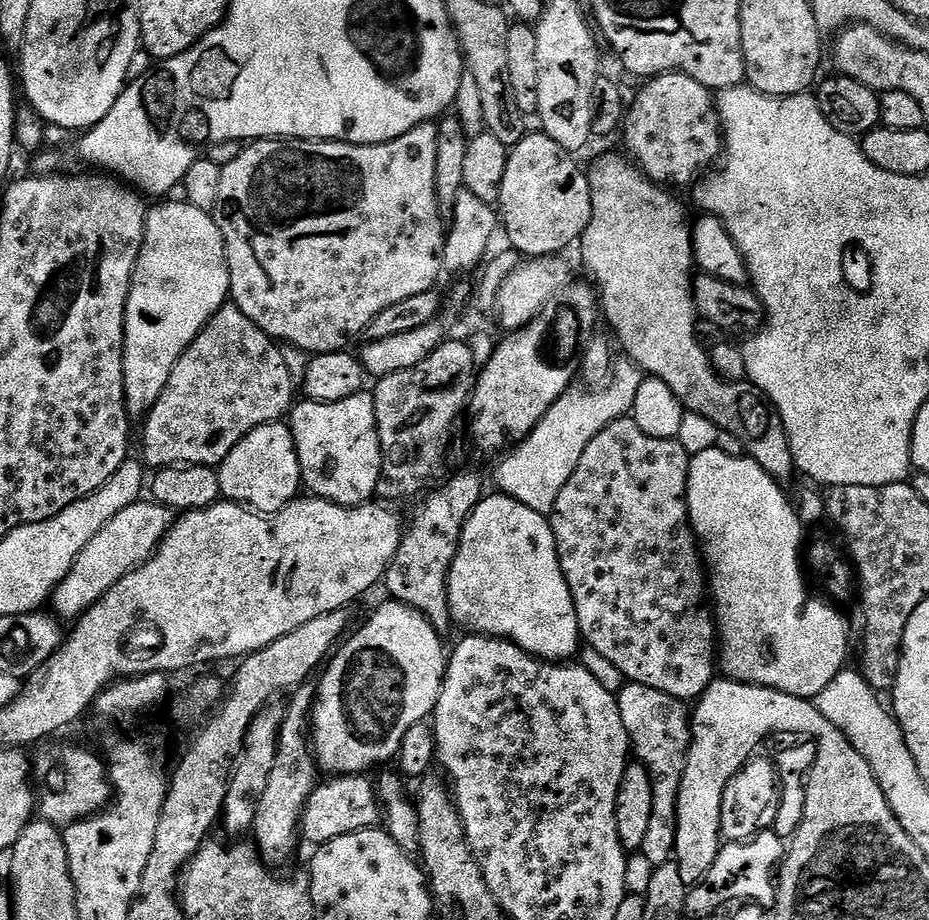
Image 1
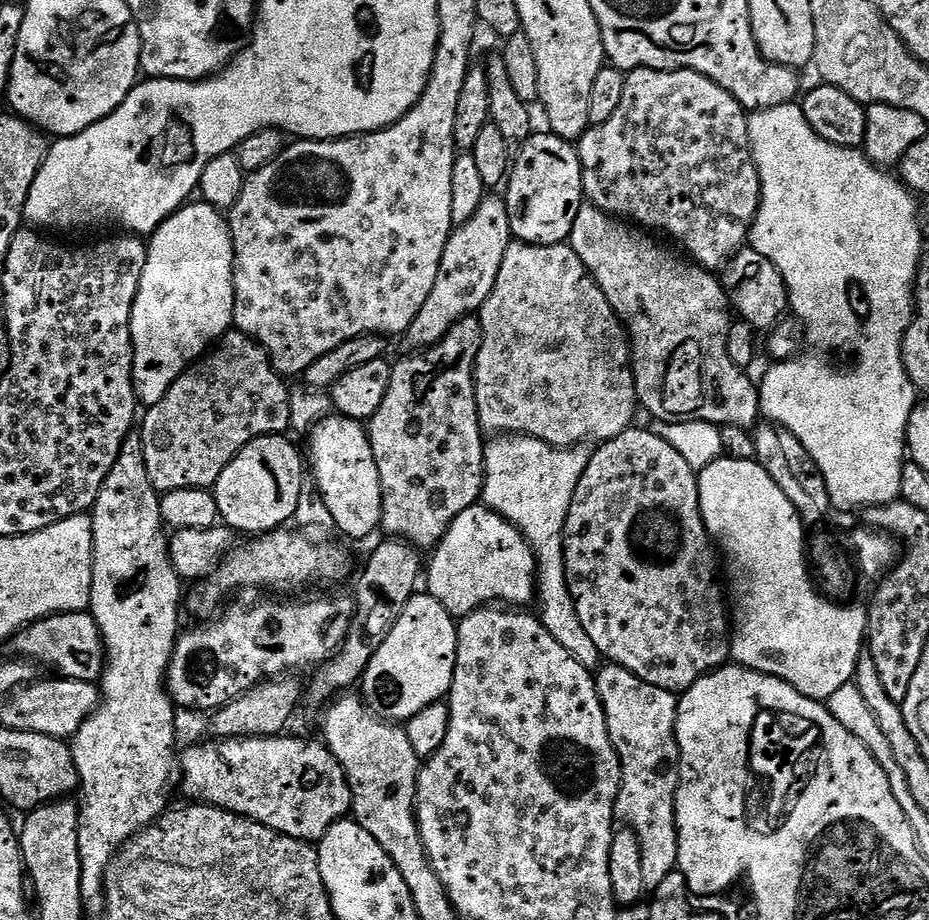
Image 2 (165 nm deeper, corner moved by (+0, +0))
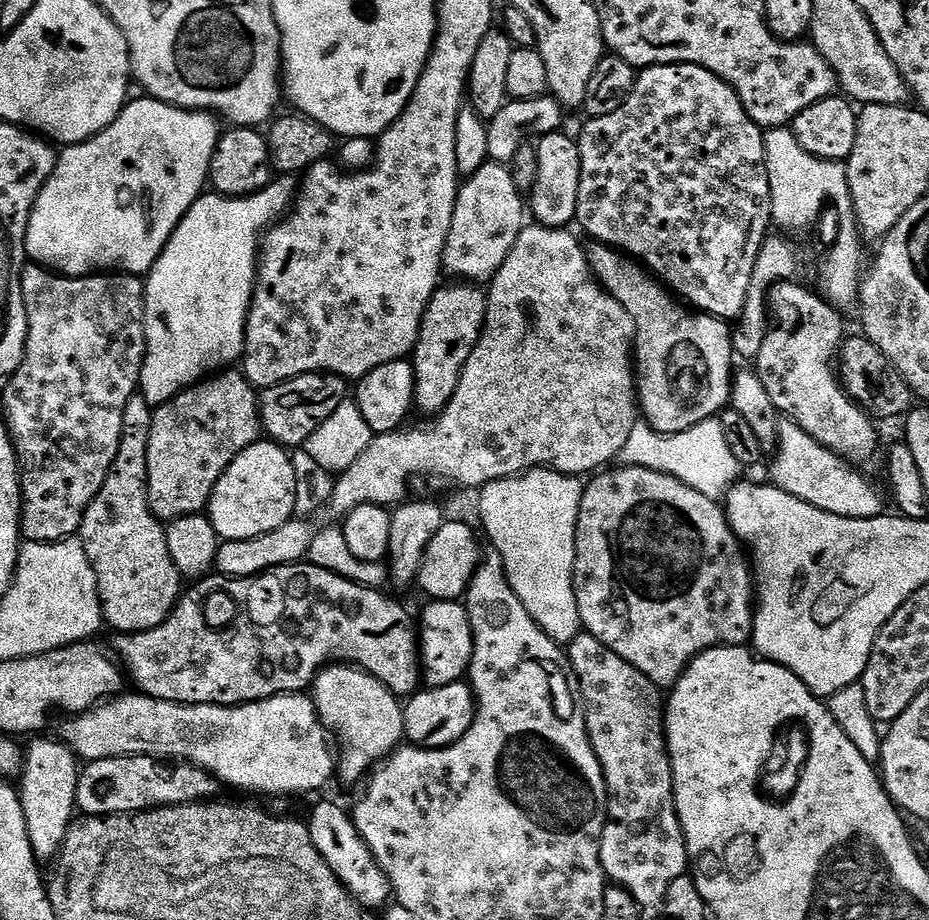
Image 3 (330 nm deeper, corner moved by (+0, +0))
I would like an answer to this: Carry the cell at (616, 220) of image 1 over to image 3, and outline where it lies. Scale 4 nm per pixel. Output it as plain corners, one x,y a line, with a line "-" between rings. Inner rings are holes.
592,242
587,245
586,251
590,270
596,275
600,285
627,310
636,324
634,375
638,408
643,419
656,432
678,434
682,430
698,426
698,422
719,417
720,413
729,407
732,398
734,353
731,327
707,312
689,310
643,264
624,255
617,248

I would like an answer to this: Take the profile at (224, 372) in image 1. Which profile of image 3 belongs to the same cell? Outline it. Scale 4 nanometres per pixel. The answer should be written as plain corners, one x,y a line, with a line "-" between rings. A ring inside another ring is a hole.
224,370
213,374
172,400
159,405
152,413
150,446
148,447
148,509
161,522
171,522
183,516
195,516
208,507
218,478
251,444
262,436
260,397
258,390
240,370

